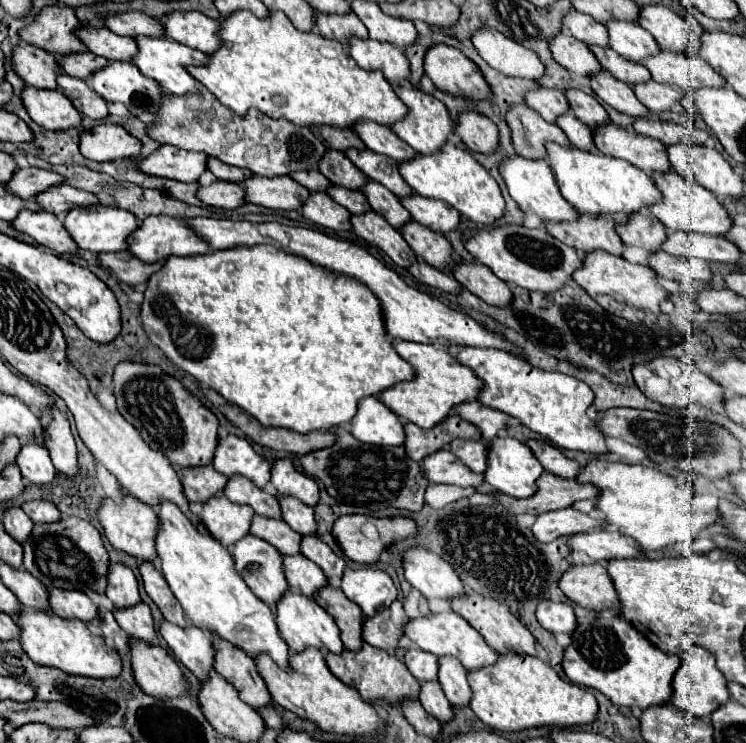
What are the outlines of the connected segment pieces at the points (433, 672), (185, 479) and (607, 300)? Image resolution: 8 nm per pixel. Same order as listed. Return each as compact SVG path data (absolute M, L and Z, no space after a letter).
M406 647L404 663L418 681L436 681L438 679L438 665L436 665L436 657L432 653L426 653L416 647Z
M200 465L200 467L190 467L190 469L180 469L182 471L182 489L184 497L188 501L200 501L204 503L212 495L224 489L226 477L222 473L216 473L212 465Z
M592 251L584 255L582 267L572 275L572 279L594 299L598 301L608 313L614 313L618 317L624 317L634 323L656 323L660 315L660 303L666 299L664 287L656 281L656 273L648 265L630 263L622 257L604 253L604 251Z

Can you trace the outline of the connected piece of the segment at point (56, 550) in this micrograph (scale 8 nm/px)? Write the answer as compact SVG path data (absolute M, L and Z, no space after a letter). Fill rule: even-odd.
M60 517L52 525L34 525L28 541L22 543L24 567L44 585L60 589L78 589L84 593L104 593L108 573L108 553L102 535L92 523L76 517Z

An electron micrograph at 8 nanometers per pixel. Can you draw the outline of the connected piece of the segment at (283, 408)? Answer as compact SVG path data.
M272 245L210 251L206 255L190 255L190 257L168 257L164 263L164 269L154 273L148 281L148 289L144 291L144 303L142 303L142 321L144 321L144 331L146 331L148 339L154 345L158 345L162 349L162 353L176 367L184 369L186 373L190 373L198 381L212 387L224 399L238 405L240 409L244 409L252 417L256 417L262 425L286 427L286 429L292 429L298 433L328 431L332 427L348 423L356 415L356 403L360 399L364 399L368 395L378 395L396 383L412 381L416 377L412 365L408 361L404 361L392 349L392 339L388 339L388 333L384 329L380 301L376 301L376 295L370 289L364 289L364 285L360 285L358 281L352 281L352 277L340 277L338 273L332 273L330 269L314 265L312 261L306 261L298 255L284 253Z

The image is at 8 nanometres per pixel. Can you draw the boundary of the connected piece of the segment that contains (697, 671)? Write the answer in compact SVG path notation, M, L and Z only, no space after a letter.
M694 647L692 651L682 653L682 663L680 663L676 677L672 681L672 701L670 703L696 715L696 717L708 717L712 711L716 711L728 699L730 699L730 695L728 695L726 679L718 671L714 655L702 647Z

